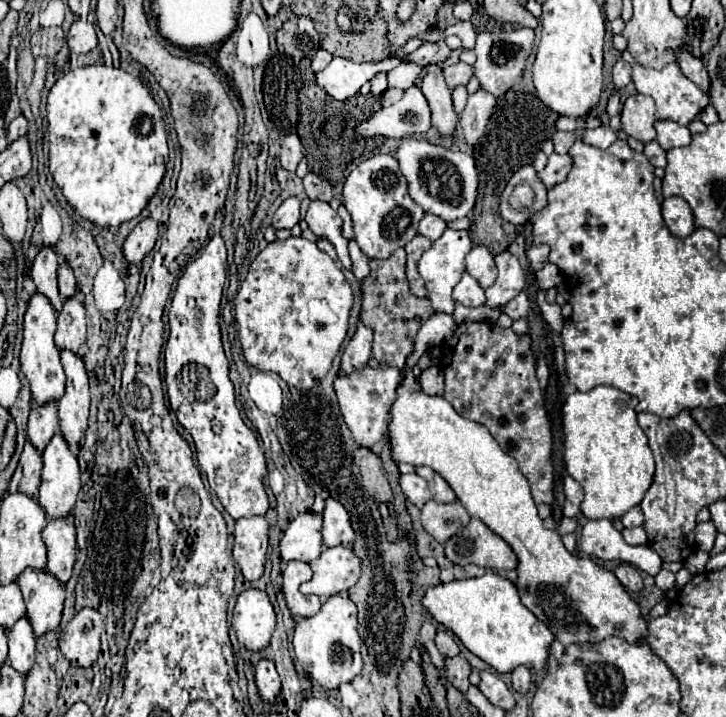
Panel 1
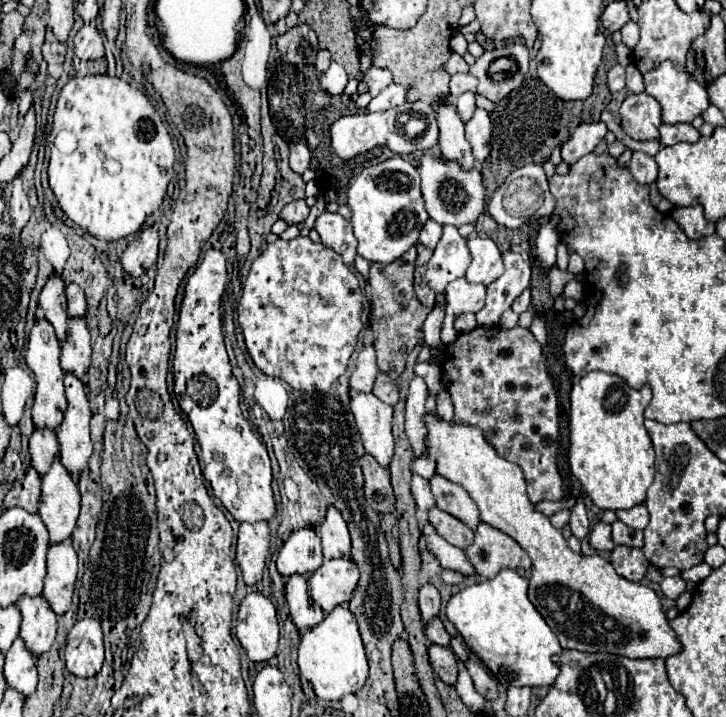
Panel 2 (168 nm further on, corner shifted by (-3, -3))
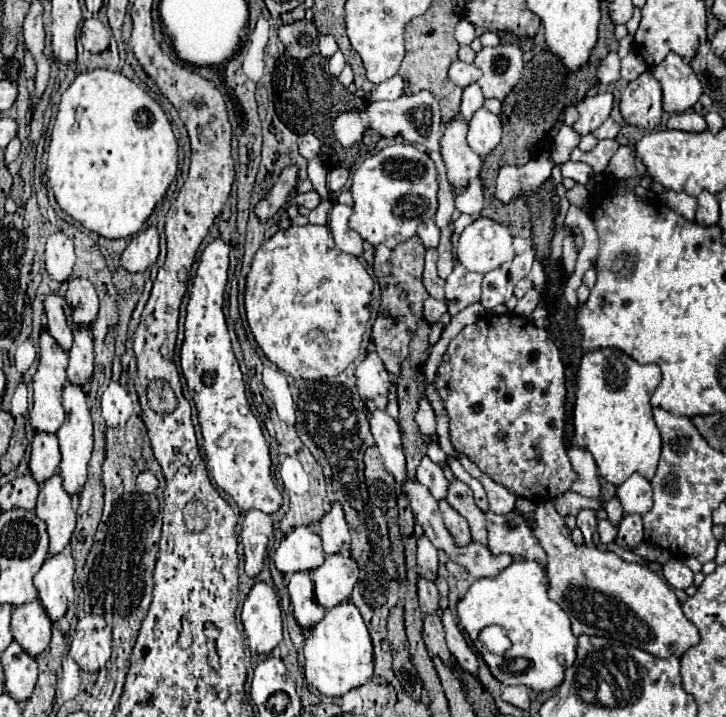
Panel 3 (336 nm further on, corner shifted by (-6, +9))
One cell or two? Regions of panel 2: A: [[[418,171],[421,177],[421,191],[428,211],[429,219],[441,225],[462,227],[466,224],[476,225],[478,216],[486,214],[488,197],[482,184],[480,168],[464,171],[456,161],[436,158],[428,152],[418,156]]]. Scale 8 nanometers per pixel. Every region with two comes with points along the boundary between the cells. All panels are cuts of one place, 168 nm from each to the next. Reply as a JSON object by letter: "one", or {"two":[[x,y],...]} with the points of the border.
{"A":"one"}

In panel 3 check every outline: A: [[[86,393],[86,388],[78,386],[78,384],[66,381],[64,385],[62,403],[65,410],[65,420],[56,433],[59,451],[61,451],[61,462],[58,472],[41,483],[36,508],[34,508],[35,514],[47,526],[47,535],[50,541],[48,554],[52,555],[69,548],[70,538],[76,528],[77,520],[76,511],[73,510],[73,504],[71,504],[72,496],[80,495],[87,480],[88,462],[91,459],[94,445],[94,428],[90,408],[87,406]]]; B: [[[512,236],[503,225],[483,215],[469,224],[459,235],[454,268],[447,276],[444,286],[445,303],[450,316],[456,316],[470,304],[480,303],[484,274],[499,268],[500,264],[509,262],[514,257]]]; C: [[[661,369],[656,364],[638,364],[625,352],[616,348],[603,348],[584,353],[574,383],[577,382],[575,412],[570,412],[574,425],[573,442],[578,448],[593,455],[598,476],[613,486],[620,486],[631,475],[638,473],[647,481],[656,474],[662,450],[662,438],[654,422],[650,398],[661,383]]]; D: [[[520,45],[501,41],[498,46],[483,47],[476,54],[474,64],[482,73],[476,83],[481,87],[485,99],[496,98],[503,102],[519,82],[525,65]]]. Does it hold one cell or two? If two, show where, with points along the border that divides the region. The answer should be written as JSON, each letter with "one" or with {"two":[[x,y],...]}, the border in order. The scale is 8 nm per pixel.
{"A":{"two":[[59,470],[62,486],[71,496]]},"B":{"two":[[455,261],[457,260],[471,271],[483,274]]},"C":"one","D":"one"}

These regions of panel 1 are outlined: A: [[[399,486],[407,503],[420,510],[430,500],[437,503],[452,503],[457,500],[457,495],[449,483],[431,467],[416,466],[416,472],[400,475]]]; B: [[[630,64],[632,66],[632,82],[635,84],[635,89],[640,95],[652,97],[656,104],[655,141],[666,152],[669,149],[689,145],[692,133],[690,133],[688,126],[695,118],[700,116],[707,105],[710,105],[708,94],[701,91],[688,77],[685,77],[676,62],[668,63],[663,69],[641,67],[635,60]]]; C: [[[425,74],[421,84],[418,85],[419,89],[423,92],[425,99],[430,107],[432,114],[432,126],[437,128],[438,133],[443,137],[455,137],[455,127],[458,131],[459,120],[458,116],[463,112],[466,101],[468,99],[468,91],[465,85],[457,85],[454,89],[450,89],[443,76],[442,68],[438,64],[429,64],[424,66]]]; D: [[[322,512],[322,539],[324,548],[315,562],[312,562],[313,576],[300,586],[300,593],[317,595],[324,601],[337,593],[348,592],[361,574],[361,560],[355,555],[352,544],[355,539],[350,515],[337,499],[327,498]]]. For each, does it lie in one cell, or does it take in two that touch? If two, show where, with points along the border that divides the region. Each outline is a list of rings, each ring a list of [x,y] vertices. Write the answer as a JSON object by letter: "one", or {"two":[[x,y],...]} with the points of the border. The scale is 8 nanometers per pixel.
{"A":{"two":[[415,472],[427,483],[432,499]]},"B":{"two":[[656,120],[674,120],[687,126]]},"C":{"two":[[452,89],[451,101],[453,110],[458,115]]},"D":{"two":[[324,546],[334,546],[340,543],[351,546]]}}

